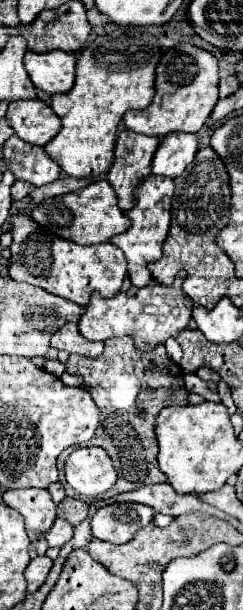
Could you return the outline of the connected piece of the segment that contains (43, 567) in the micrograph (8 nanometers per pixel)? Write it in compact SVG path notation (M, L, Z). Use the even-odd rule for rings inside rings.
M36 556L30 560L30 564L24 572L26 582L28 582L28 592L36 592L44 584L50 568L52 568L52 560L48 556Z

